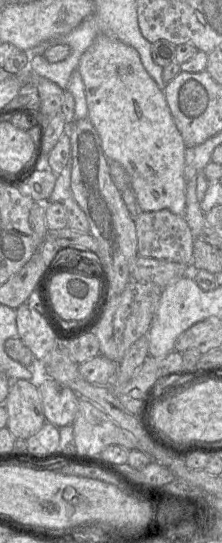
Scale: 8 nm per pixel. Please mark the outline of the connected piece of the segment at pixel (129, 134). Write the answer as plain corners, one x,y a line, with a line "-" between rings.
99,34
82,54
77,70
85,85
87,118
97,130
108,160
119,163
129,175
139,210
167,209
184,216
186,146
163,90
144,68
137,50

